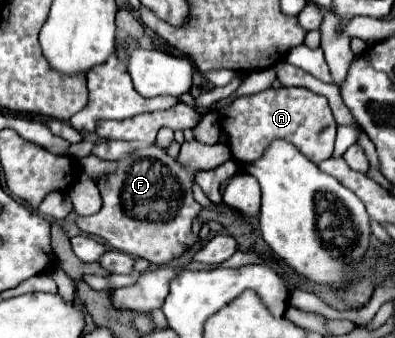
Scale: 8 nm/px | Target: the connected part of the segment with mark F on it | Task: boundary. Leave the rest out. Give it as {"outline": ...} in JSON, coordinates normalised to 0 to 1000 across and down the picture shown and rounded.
{"outline":[[[496,414],[468,417],[448,464],[428,464],[397,429],[377,429],[362,453],[337,447],[296,476],[286,512],[246,530],[261,612],[241,636],[195,642],[195,672],[266,707],[296,743],[362,760],[387,784],[423,784],[504,719],[504,701],[484,683],[484,654],[509,624],[484,571],[494,512],[544,500],[580,464],[570,423],[522,429]]]}

